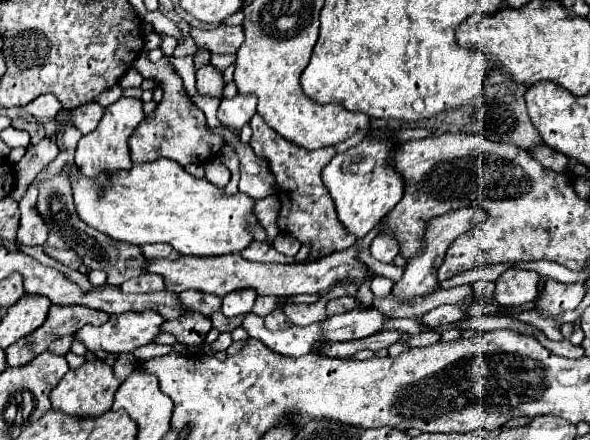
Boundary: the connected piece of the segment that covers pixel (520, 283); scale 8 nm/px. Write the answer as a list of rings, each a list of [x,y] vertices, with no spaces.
[[[510,268],[496,280],[494,298],[498,304],[508,308],[524,306],[536,298],[538,280],[540,280],[540,274],[536,272]]]

